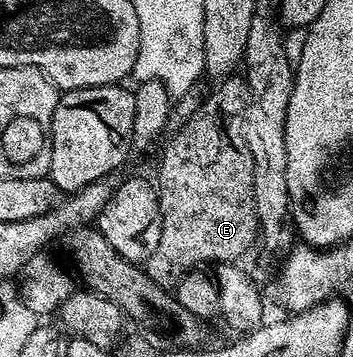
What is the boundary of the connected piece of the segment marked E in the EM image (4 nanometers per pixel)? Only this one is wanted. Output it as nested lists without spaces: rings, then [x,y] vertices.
[[[211,96],[206,99],[205,105],[202,107],[201,112],[196,112],[191,115],[190,118],[186,119],[182,123],[183,127],[180,128],[179,131],[176,132],[175,135],[171,138],[171,143],[168,144],[167,147],[163,150],[163,159],[159,162],[159,182],[157,181],[157,189],[159,191],[159,207],[161,208],[161,216],[163,219],[161,220],[161,240],[157,243],[157,249],[154,250],[153,256],[149,256],[145,263],[145,269],[147,271],[147,275],[151,277],[157,284],[161,284],[162,286],[166,286],[168,288],[174,288],[179,285],[181,279],[183,279],[190,270],[196,269],[200,264],[207,264],[203,262],[215,262],[214,264],[231,264],[236,260],[235,258],[239,258],[243,253],[246,252],[247,249],[250,248],[251,245],[256,245],[257,239],[259,238],[259,221],[257,220],[257,212],[255,211],[255,201],[253,200],[253,156],[251,155],[251,150],[247,147],[247,134],[245,133],[244,127],[241,124],[233,124],[233,126],[229,126],[231,130],[225,130],[225,122],[227,122],[227,116],[229,114],[225,114],[225,110],[223,110],[223,106],[219,104],[218,100],[215,97]]]

